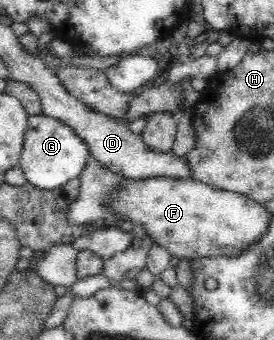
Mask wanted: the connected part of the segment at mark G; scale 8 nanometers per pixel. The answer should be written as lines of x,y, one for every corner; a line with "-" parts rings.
46,115
30,116
24,129
23,149
17,167
23,173
25,180
32,188
54,190
67,184
70,180
79,178
85,169
89,148
81,141
75,131
62,121

